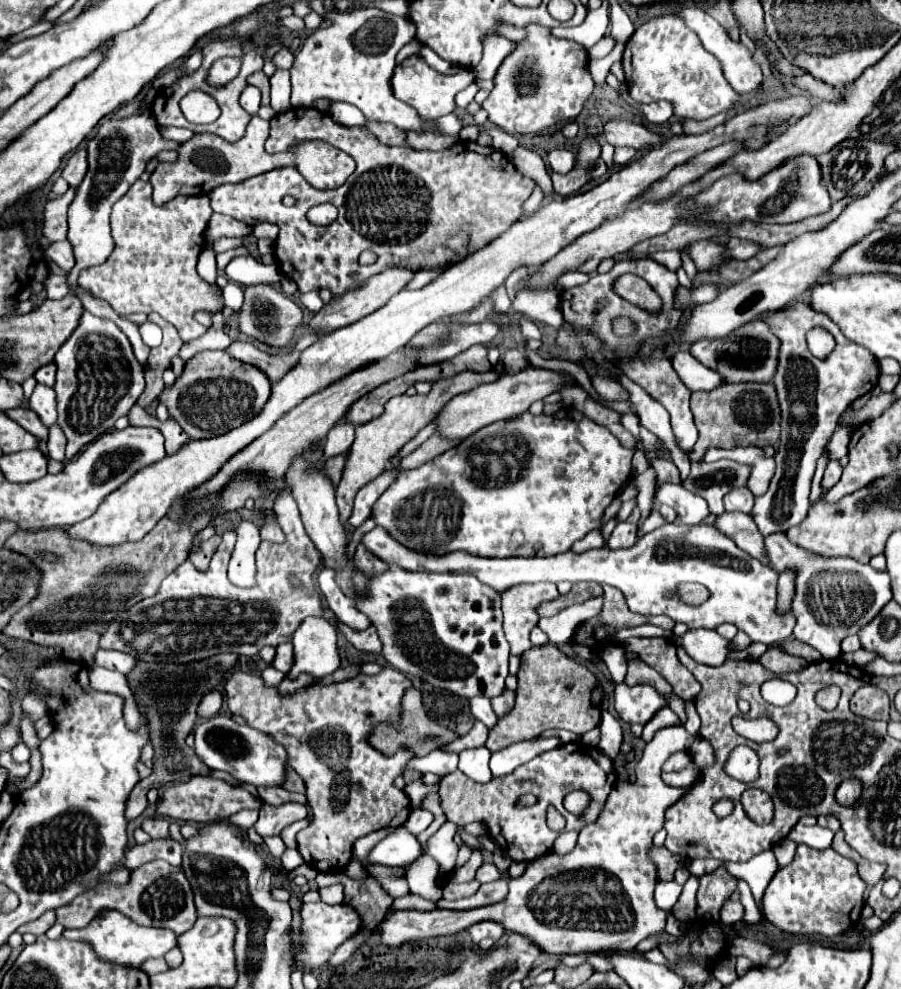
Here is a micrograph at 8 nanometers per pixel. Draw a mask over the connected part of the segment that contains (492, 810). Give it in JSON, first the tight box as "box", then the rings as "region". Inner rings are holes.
{"box":[440,743,616,861],"region":[[[568,743],[546,751],[524,767],[518,767],[514,773],[492,779],[488,783],[476,783],[468,779],[462,771],[454,771],[440,783],[440,799],[448,821],[454,821],[456,825],[466,825],[474,821],[484,823],[490,837],[512,861],[532,861],[550,853],[552,843],[558,837],[558,833],[552,833],[552,829],[546,825],[546,809],[550,805],[554,805],[566,817],[564,831],[580,829],[596,821],[614,783],[616,771],[612,769],[610,757],[602,755],[596,747],[584,743]],[[576,789],[584,789],[591,797],[590,804],[579,817],[566,811],[562,805],[564,795]],[[524,793],[532,793],[536,797],[536,803],[528,807],[516,807],[516,799]]]}

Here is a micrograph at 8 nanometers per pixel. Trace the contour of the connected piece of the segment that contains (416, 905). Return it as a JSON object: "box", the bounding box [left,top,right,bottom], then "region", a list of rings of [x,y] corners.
{"box":[388,892,436,911],"region":[[[409,892],[403,897],[397,898],[393,901],[388,911],[403,910],[403,909],[416,909],[429,911],[436,908],[436,902],[424,899],[418,894]]]}

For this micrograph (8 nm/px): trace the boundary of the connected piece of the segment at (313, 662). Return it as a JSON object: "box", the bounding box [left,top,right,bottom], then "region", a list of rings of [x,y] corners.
{"box":[288,617,340,677],"region":[[[308,617],[294,633],[294,665],[288,677],[310,673],[316,677],[332,675],[340,667],[336,627],[324,617]]]}

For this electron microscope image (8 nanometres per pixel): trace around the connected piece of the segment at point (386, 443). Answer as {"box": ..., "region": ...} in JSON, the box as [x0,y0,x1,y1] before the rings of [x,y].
{"box":[336,379,468,523],"region":[[[440,379],[432,385],[432,391],[428,395],[400,395],[400,397],[392,397],[386,403],[384,413],[366,423],[366,425],[358,425],[356,427],[356,439],[354,445],[346,457],[346,465],[342,469],[342,479],[336,487],[336,503],[340,507],[340,523],[346,523],[352,515],[352,505],[354,505],[354,497],[356,491],[360,491],[360,487],[364,487],[366,483],[370,483],[372,479],[376,479],[378,475],[382,475],[388,469],[390,459],[408,443],[416,437],[416,433],[420,429],[424,429],[442,409],[444,405],[464,393],[468,389],[464,389],[464,385],[454,385],[454,379]]]}

